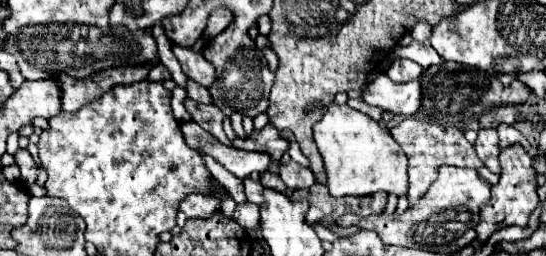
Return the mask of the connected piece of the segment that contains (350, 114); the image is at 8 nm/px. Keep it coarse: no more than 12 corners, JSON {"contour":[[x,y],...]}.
{"contour":[[330,103],[314,125],[332,197],[408,193],[388,129]]}

